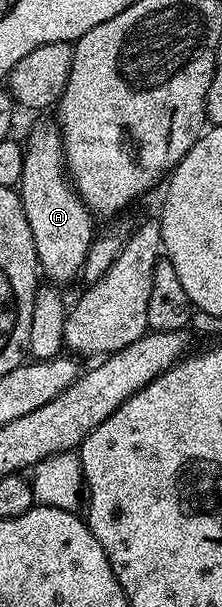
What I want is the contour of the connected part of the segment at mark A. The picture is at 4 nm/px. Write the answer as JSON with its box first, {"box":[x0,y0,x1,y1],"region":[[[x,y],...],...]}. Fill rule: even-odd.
{"box":[17,123,93,286],"region":[[[58,123],[35,124],[31,133],[25,139],[25,170],[21,170],[21,178],[18,182],[17,191],[25,218],[29,218],[29,226],[33,230],[33,242],[37,246],[37,258],[42,275],[49,278],[50,283],[56,286],[64,286],[71,279],[78,277],[83,270],[83,259],[89,250],[93,239],[91,232],[92,213],[85,210],[83,200],[77,195],[74,187],[69,186],[66,163],[61,162],[61,133]]]}

